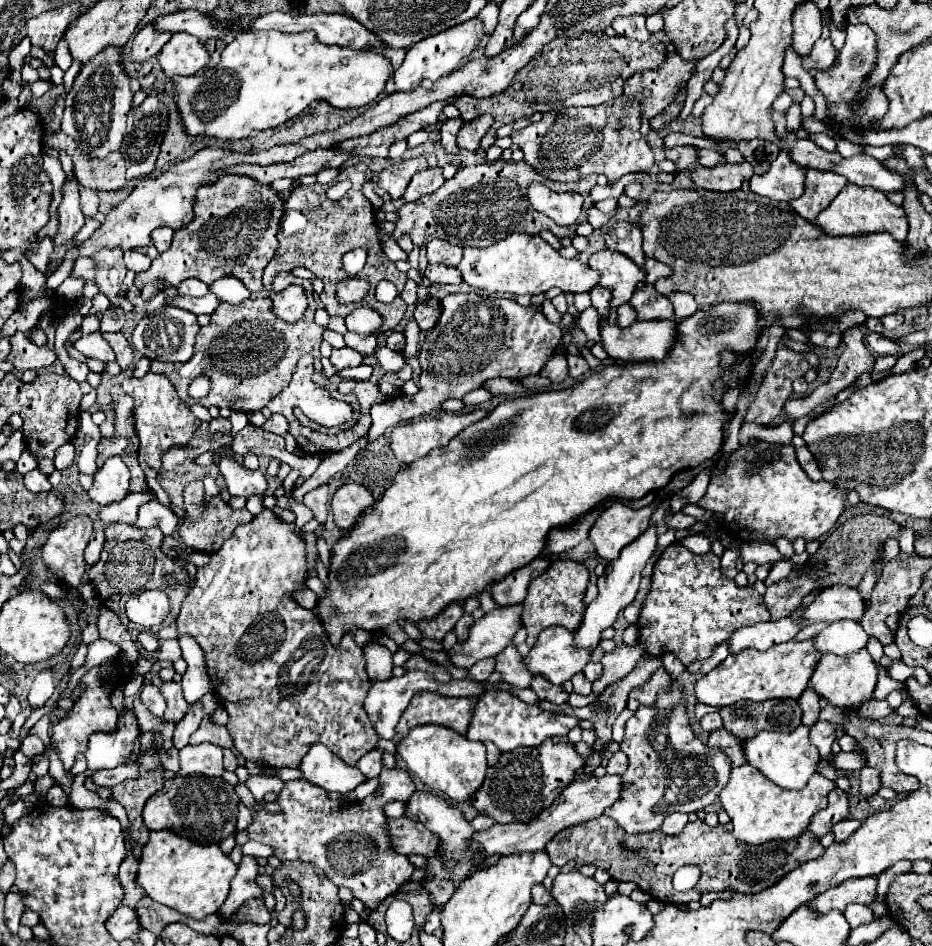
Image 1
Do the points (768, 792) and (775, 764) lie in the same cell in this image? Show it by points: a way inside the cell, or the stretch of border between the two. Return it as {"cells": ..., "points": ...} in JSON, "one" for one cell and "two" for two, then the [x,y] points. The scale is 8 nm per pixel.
{"cells":"two","points":[[748,762],[759,769],[775,785],[788,790],[804,789],[811,780],[811,777],[819,773]]}

